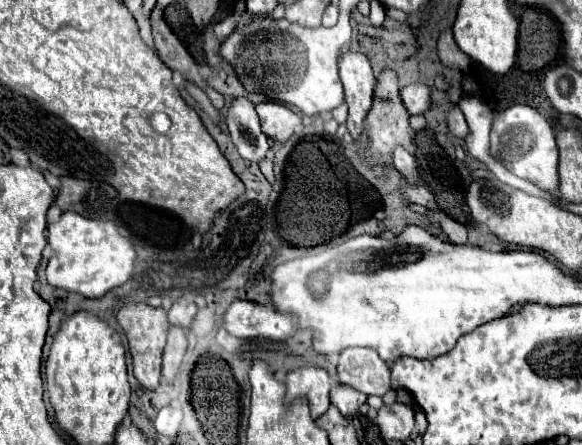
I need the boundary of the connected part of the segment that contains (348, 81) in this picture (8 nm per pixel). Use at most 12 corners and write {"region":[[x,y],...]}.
{"region":[[346,51],[338,71],[348,103],[346,127],[360,137],[372,105],[374,73],[360,51]]}

